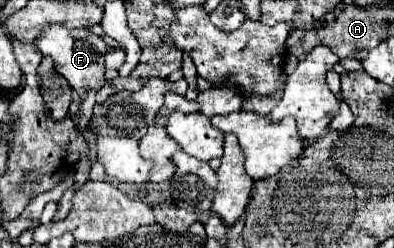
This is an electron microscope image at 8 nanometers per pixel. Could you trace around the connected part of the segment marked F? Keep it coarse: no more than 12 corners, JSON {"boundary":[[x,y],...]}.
{"boundary":[[49,25],[35,45],[81,99],[105,85],[111,47],[87,29]]}

